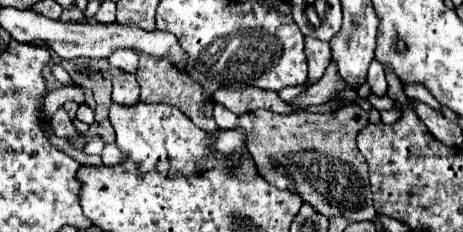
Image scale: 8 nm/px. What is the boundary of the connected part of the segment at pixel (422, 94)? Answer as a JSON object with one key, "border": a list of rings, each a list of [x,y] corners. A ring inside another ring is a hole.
{"border":[[[406,84],[403,87],[404,93],[412,99],[426,103],[435,110],[440,110],[440,103],[427,91],[422,84]]]}

